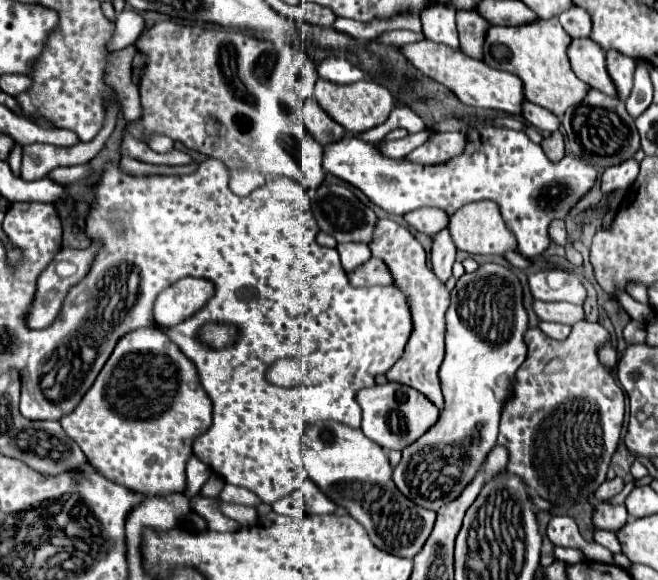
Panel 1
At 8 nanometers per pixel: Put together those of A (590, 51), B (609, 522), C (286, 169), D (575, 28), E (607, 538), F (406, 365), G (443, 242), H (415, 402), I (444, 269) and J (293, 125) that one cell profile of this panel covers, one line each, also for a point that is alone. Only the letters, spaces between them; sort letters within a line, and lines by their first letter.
A
B
C J
D
E
F
G I
H

